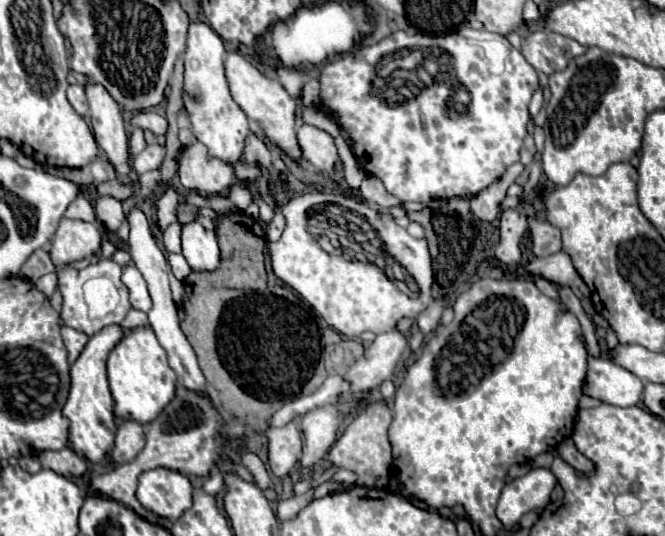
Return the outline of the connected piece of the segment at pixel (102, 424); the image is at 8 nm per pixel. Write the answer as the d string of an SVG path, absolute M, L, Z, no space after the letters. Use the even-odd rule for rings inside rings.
M118 324L102 328L98 334L94 334L88 340L78 360L70 366L70 392L62 408L62 416L70 420L68 448L80 454L90 464L104 462L114 450L116 416L114 416L114 398L108 386L108 376L106 376L106 358L124 334L126 330L120 328Z

